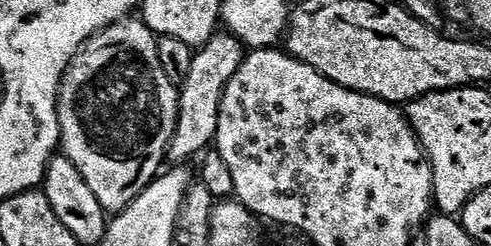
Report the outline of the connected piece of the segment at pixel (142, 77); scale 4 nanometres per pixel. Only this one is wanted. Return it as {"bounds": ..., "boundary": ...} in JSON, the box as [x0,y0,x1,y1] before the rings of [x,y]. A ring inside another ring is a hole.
{"bounds":[58,20,179,215],"boundary":[[[134,20],[118,21],[115,25],[110,25],[107,29],[102,30],[102,32],[95,33],[94,38],[87,41],[72,59],[72,63],[62,77],[62,86],[58,92],[58,122],[62,132],[61,152],[72,163],[76,163],[76,171],[80,171],[80,175],[84,175],[84,183],[88,183],[88,188],[92,190],[92,195],[96,195],[96,199],[100,199],[100,207],[104,207],[107,214],[110,215],[123,213],[154,182],[155,177],[163,172],[170,152],[170,140],[176,131],[176,123],[178,122],[179,90],[168,79],[168,75],[164,75],[164,67],[160,67],[158,37],[146,26],[145,20]]]}

